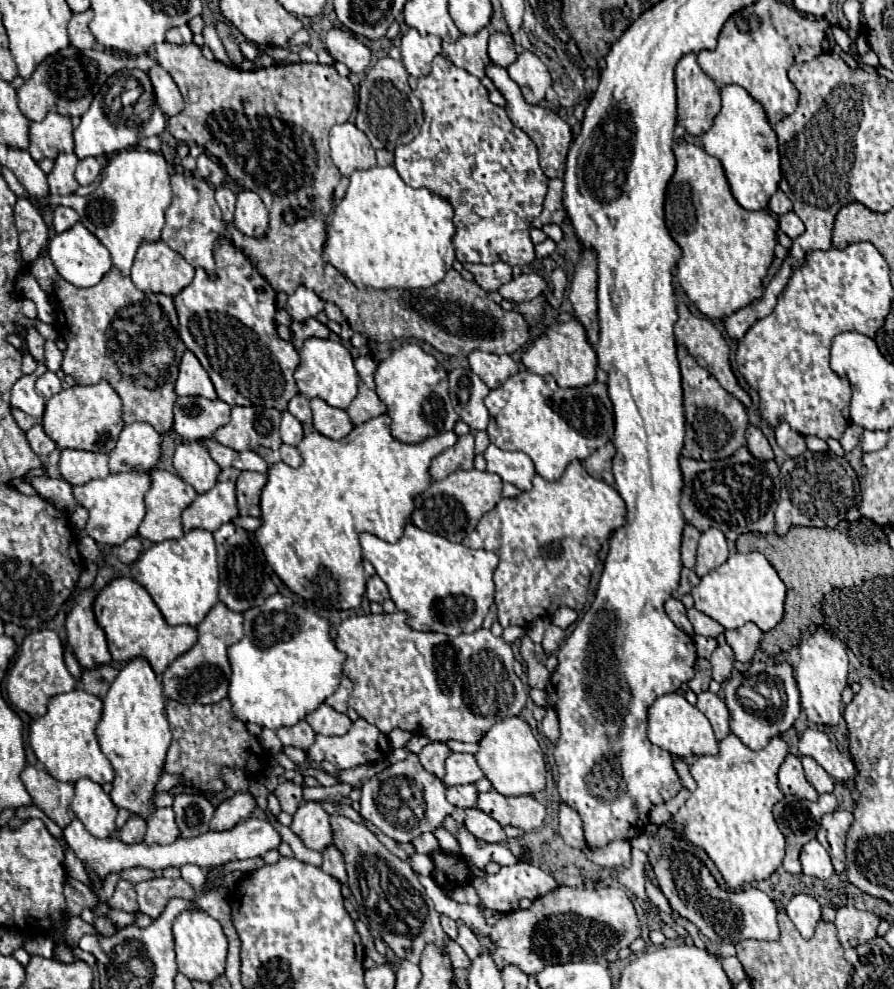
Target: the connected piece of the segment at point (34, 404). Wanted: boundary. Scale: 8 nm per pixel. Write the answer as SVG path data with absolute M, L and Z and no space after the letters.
M24 375L12 389L12 407L22 409L24 413L42 419L44 415L44 407L46 407L46 399L38 397L34 391L34 381L36 375Z

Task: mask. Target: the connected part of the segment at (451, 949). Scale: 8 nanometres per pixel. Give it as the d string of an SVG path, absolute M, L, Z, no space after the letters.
M448 941L446 949L448 949L448 955L450 955L452 967L464 967L464 969L470 967L470 959L468 959L468 955L464 953L464 949L462 949L456 941Z

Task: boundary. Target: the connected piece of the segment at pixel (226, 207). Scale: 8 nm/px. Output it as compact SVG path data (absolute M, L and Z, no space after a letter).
M216 187L216 201L222 209L222 219L232 221L234 219L234 205L236 205L236 195L228 187Z

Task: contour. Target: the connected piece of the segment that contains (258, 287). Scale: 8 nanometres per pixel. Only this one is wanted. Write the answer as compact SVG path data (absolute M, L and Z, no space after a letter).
M224 235L218 239L214 247L214 261L216 261L214 279L204 269L198 267L192 283L174 295L174 307L180 319L180 337L184 345L198 357L204 369L216 371L224 381L232 379L238 393L242 397L252 399L252 405L276 407L284 411L288 401L298 393L294 371L300 363L300 355L292 343L286 343L276 333L276 321L274 321L276 291L258 273L258 269L252 265L248 255L240 247L232 245L232 241Z

